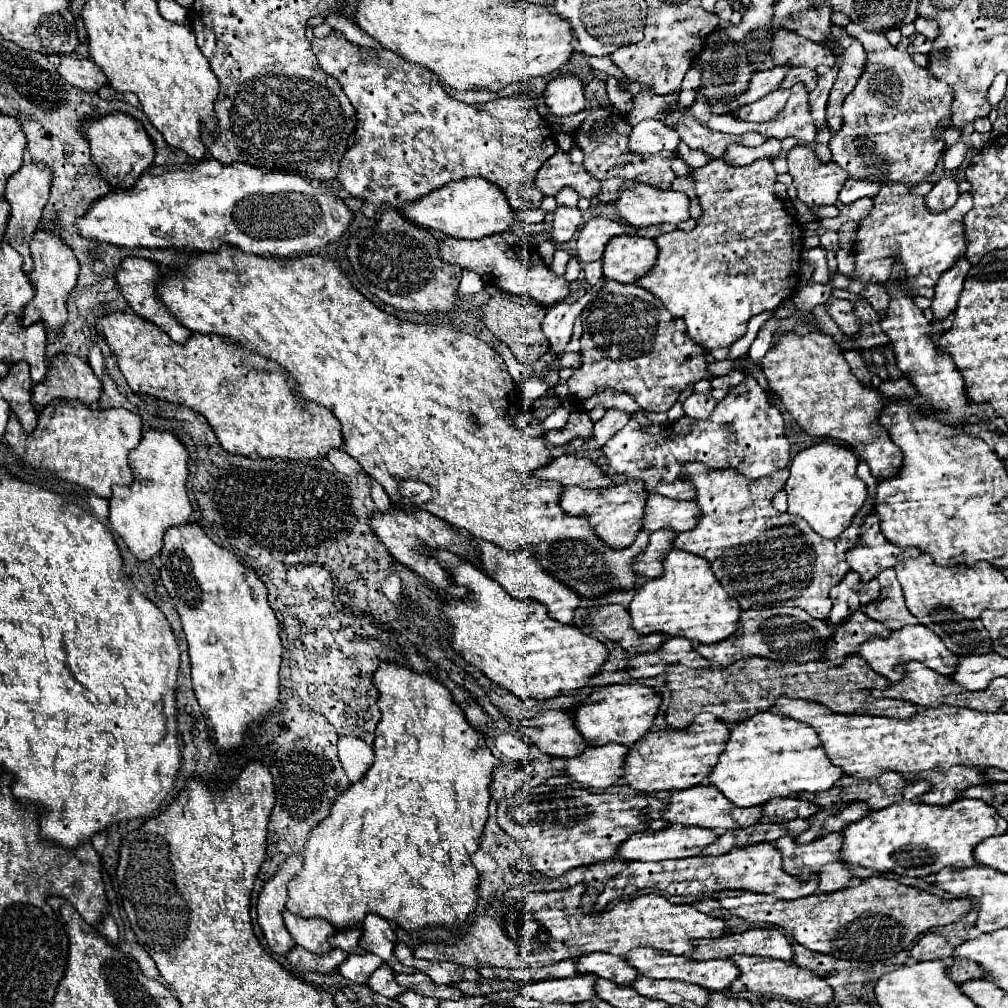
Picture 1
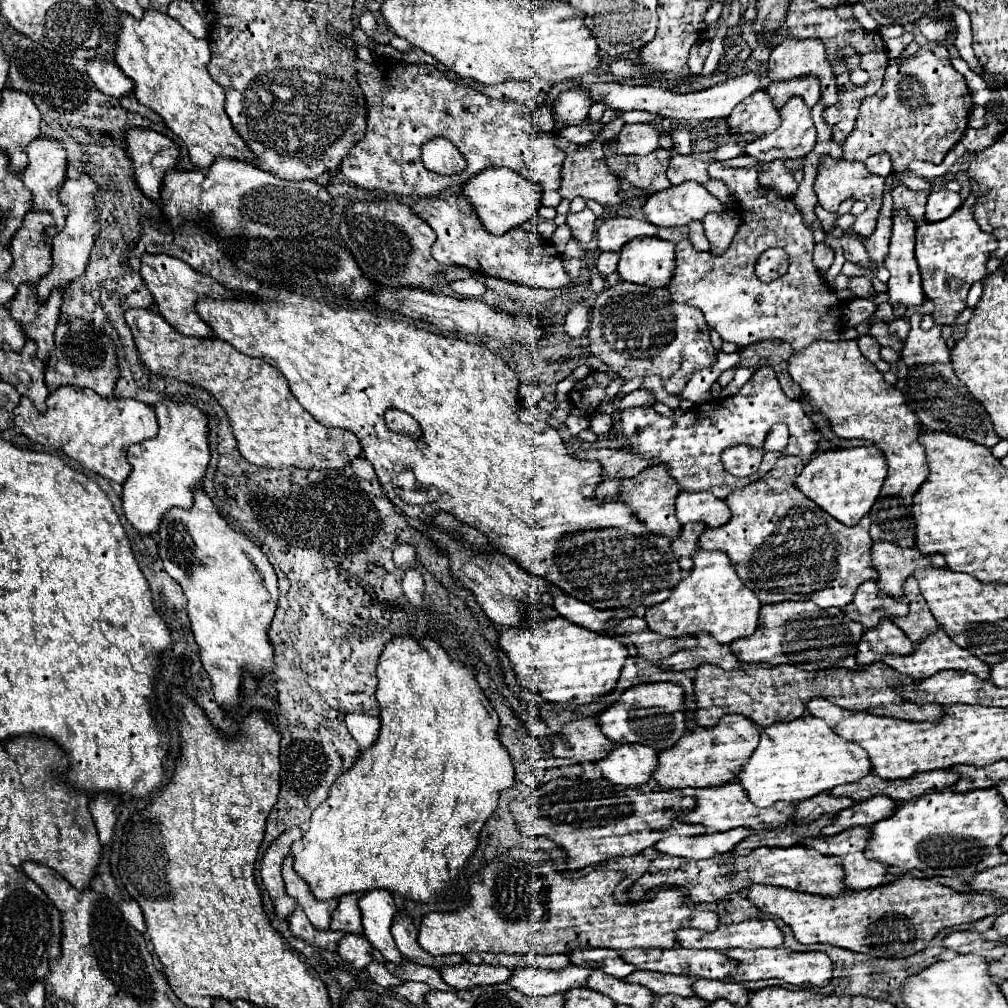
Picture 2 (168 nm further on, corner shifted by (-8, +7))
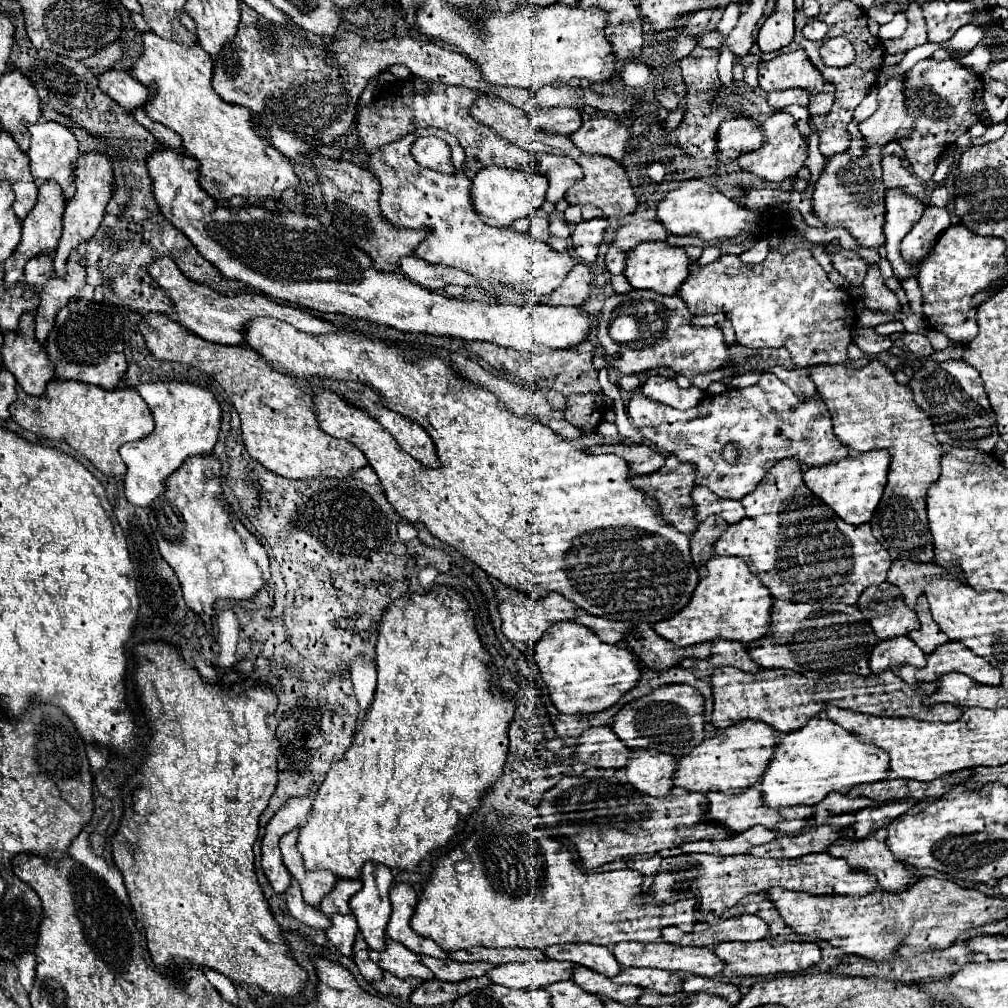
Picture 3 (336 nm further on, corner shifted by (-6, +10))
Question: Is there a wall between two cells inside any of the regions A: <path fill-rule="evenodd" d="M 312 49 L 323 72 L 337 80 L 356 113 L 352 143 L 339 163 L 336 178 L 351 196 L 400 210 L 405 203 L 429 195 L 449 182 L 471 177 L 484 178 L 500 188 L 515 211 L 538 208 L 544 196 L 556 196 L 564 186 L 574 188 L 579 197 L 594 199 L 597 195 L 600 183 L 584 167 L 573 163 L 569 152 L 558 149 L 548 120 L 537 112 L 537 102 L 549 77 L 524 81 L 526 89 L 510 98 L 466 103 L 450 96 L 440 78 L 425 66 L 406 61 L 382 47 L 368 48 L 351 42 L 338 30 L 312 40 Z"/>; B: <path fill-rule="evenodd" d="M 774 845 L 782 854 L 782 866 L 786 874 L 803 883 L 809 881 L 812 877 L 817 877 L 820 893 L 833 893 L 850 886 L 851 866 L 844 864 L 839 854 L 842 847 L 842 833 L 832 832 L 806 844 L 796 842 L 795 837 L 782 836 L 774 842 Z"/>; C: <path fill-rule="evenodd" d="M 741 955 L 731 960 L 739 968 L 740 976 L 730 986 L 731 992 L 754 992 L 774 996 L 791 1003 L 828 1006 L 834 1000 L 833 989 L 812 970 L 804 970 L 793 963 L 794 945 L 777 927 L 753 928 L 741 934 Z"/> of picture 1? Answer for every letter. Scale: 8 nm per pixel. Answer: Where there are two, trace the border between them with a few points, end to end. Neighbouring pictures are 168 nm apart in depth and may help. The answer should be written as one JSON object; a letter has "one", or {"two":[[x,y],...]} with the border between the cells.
{"A":{"two":[[557,148],[536,170],[533,178],[533,183],[544,195]]},"B":"one","C":{"two":[[741,955],[761,955],[792,961]]}}

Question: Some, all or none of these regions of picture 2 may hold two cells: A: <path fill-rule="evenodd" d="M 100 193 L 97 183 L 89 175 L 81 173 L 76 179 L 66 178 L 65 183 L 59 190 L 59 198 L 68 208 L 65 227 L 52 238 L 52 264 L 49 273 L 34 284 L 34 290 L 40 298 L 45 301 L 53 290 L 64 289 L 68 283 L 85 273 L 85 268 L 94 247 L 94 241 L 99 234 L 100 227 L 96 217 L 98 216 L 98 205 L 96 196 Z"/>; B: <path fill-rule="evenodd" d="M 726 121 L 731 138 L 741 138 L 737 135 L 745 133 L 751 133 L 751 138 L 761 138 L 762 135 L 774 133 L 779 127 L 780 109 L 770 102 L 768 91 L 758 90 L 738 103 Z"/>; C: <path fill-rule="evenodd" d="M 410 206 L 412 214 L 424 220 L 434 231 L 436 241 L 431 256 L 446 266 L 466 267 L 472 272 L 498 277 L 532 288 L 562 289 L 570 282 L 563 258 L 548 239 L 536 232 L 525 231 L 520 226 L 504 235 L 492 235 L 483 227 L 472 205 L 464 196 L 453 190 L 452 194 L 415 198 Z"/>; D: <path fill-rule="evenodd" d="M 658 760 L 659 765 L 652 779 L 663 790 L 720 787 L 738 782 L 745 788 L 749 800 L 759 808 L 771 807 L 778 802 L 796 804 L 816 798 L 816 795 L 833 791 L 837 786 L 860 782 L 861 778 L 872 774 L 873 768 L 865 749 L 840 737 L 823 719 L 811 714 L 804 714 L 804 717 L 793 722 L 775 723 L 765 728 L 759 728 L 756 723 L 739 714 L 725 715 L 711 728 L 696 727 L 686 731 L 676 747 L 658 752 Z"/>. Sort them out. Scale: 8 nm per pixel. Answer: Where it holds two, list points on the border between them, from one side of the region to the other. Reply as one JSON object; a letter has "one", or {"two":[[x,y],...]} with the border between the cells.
{"A":"one","B":"one","C":"one","D":{"two":[[762,728],[755,750],[737,775],[738,781]]}}

